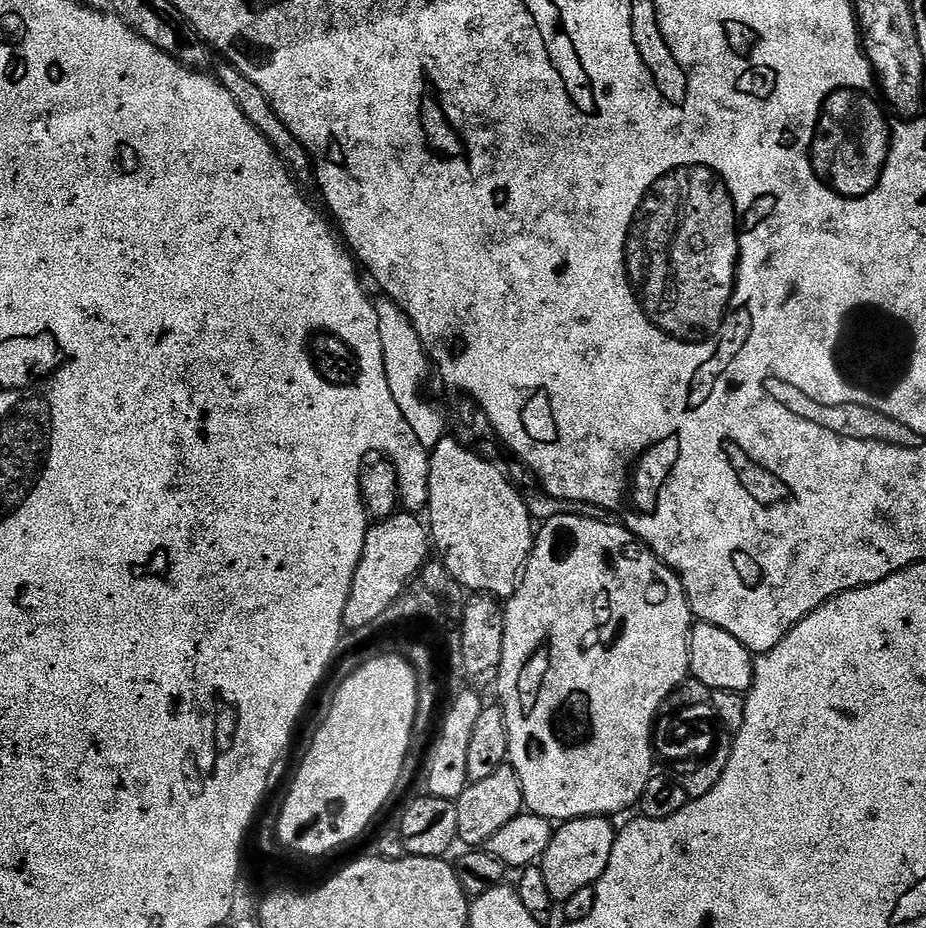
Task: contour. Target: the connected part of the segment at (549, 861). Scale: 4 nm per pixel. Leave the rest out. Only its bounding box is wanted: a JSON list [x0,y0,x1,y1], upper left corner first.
[538,816,617,901]

